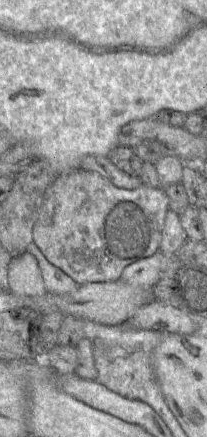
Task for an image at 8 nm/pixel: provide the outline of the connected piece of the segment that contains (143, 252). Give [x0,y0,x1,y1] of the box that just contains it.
[33,169,170,285]

